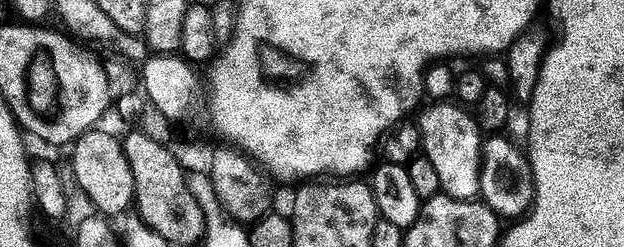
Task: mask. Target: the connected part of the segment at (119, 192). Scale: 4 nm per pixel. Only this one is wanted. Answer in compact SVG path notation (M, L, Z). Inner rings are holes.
M101 131L84 132L72 145L73 176L82 194L98 208L96 211L102 217L114 218L134 207L135 174L131 174L131 162L127 162L124 143L116 140L111 133Z

